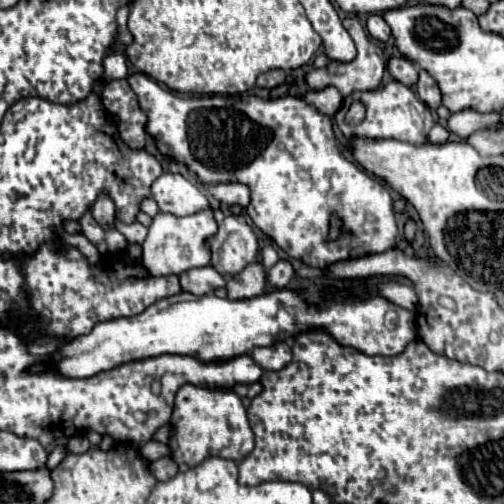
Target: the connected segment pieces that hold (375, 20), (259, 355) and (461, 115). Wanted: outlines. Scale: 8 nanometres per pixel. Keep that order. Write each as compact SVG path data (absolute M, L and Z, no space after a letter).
M372 14L372 16L368 18L368 22L366 22L366 28L368 28L370 36L376 38L376 40L386 42L386 40L390 38L390 26L388 26L386 20L382 18L382 14Z
M276 342L272 346L254 348L250 356L260 364L262 370L280 370L292 360L292 352L286 342Z
M466 108L466 110L460 110L460 112L456 112L456 114L452 114L448 118L448 130L452 130L454 134L458 134L462 138L468 138L476 130L494 126L498 122L500 122L500 112L482 114L482 112L476 112L476 110Z

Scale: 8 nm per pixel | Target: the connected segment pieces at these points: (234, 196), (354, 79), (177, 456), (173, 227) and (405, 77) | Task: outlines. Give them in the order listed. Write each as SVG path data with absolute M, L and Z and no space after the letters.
M212 184L208 186L208 192L228 206L242 206L246 208L250 202L250 190L244 184Z
M346 18L344 20L344 28L348 30L348 34L352 36L356 48L358 48L358 54L352 62L348 64L340 64L340 62L328 62L324 68L320 70L310 70L308 76L306 76L306 84L312 88L312 90L324 90L328 86L334 86L342 96L348 96L352 92L368 92L368 90L376 90L382 82L382 74L384 74L384 68L386 68L386 60L384 60L384 52L380 46L376 46L372 42L372 38L364 32L362 24L358 22L358 18Z
M184 384L176 392L176 406L172 414L172 424L176 428L170 448L172 458L178 464L188 464L190 468L200 464L208 456L220 456L240 462L254 448L254 434L242 406L240 396L232 388L208 388Z
M212 210L198 212L194 216L178 218L172 214L158 214L148 228L148 236L142 244L142 266L152 276L168 276L168 274L182 274L190 268L208 266L210 264L210 250L206 238L216 234L216 222L212 218Z
M392 58L388 62L388 68L390 68L390 74L398 82L402 82L406 86L416 86L416 82L418 82L418 66L414 62L410 62L406 58Z

